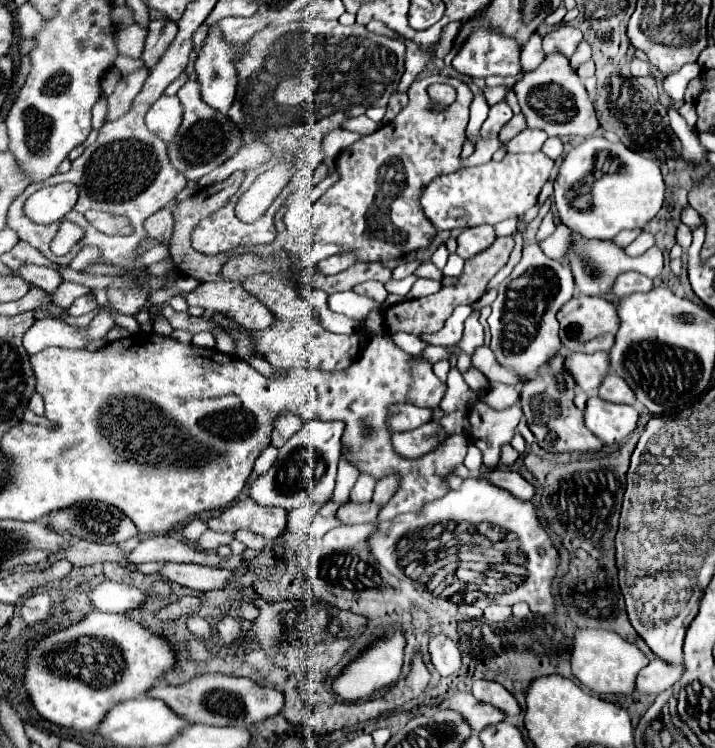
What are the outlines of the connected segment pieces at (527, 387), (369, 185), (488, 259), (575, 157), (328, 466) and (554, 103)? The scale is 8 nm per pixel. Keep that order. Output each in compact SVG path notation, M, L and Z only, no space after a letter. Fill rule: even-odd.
M558 354L548 366L538 370L536 378L530 378L522 386L520 406L528 420L528 428L536 436L536 442L542 450L550 454L562 452L596 452L602 450L602 442L584 426L582 412L574 406L574 380L562 368L564 356Z
M436 74L436 76L416 80L408 90L408 98L410 98L408 104L400 110L400 114L392 122L380 126L374 134L362 136L350 148L340 152L340 156L336 158L336 164L334 164L338 180L312 206L312 210L320 212L320 246L318 244L316 246L314 244L302 246L302 250L308 250L308 266L316 266L320 260L326 260L326 258L336 256L336 254L354 254L358 262L360 260L362 262L402 260L408 254L430 246L430 242L434 240L434 236L438 232L428 222L428 218L424 218L424 210L420 210L420 196L422 196L426 184L432 178L446 174L450 170L448 166L458 166L458 170L460 170L466 166L476 166L476 164L488 162L488 158L492 158L492 154L500 146L498 140L478 138L472 156L468 156L468 158L460 156L462 142L466 140L468 108L470 108L472 96L474 94L470 92L470 88L456 78ZM434 82L450 84L456 90L456 100L440 112L434 110L430 94L428 94L428 86Z
M502 236L498 242L494 242L488 250L484 250L482 254L470 258L464 266L462 276L458 278L444 278L444 286L440 292L420 298L420 300L406 300L400 304L394 304L392 308L384 310L384 326L388 332L408 332L408 334L432 334L442 330L444 322L450 318L452 310L458 304L474 304L476 300L480 300L480 296L486 290L486 284L490 282L490 278L508 262L508 256L514 248L514 236Z
M590 136L568 152L554 182L554 200L560 220L584 238L610 240L622 230L644 228L664 204L664 180L656 162L632 152L624 144L612 144L602 136Z
M306 422L280 450L272 468L250 486L250 498L262 506L282 506L286 510L310 504L328 502L336 482L338 444L344 434L344 422Z
M548 54L534 72L524 74L522 80L516 82L514 92L530 128L544 130L548 136L590 136L598 130L598 120L588 92L576 72L572 72L568 58L562 54Z

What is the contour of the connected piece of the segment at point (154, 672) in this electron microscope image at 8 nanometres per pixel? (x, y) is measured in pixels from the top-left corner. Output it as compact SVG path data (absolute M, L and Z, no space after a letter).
M96 610L84 616L78 624L44 636L36 646L28 650L24 660L22 688L26 690L32 706L44 720L56 726L92 732L116 702L142 696L158 682L162 674L174 668L174 662L174 652L164 638L152 634L142 624L130 620L124 614L104 614Z

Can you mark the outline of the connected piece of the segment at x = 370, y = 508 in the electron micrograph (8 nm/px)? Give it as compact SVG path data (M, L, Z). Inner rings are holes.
M348 502L346 506L342 506L336 516L344 522L344 524L366 524L366 522L374 522L376 516L380 514L380 506L376 506L376 502L364 502L364 504L356 504L356 502Z

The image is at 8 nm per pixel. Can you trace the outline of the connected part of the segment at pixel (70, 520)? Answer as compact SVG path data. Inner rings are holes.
M82 502L82 504L76 504L76 506L70 506L66 510L58 510L58 512L52 512L48 518L46 518L46 524L60 532L60 534L70 534L70 536L78 536L78 538L84 538L84 540L92 540L92 542L102 542L102 544L120 544L132 536L138 534L136 526L132 520L128 520L128 516L124 512L120 512L118 508L114 506L108 506L108 504L102 504L102 502Z

